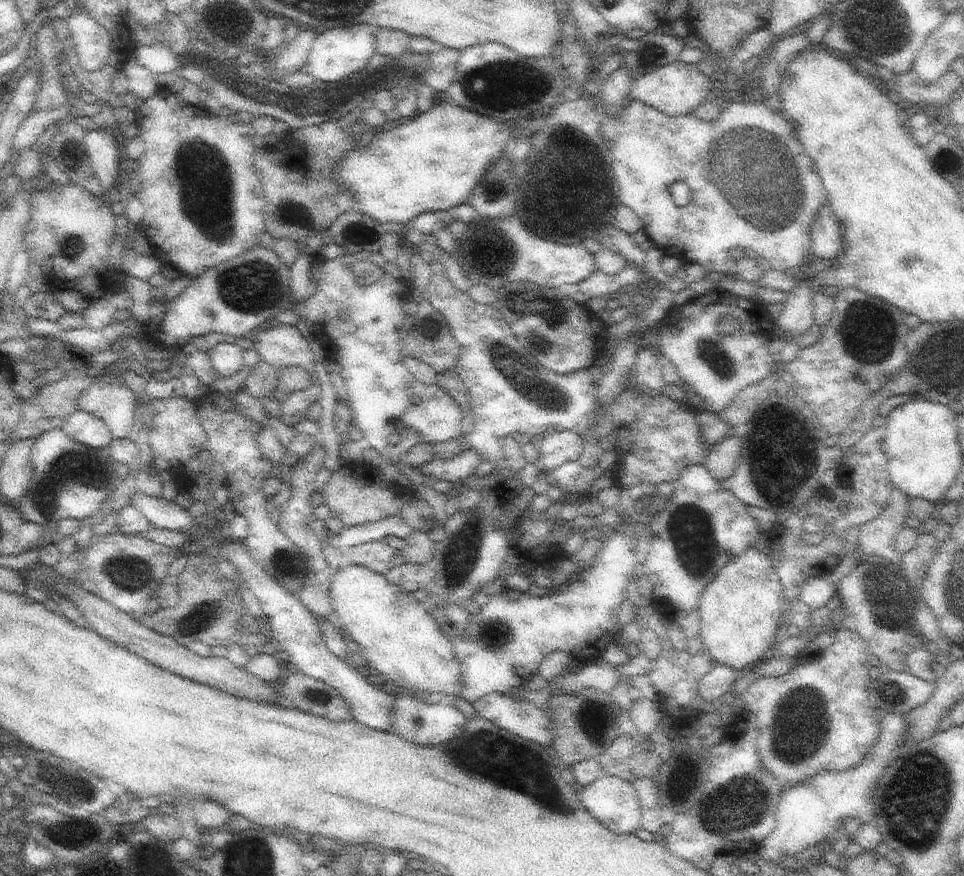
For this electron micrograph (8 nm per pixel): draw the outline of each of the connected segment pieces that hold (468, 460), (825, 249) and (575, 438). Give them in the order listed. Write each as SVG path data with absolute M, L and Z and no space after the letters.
M468 446L454 458L449 460L441 460L440 458L430 460L426 464L418 464L414 466L425 476L431 476L436 480L447 481L458 484L465 478L471 477L476 472L476 468L482 464L484 458L480 452L476 452L474 448Z
M826 202L812 228L811 260L826 258L832 261L842 254L843 249L840 220L830 208L830 202Z
M558 430L554 434L545 434L538 448L538 464L547 474L560 466L576 463L582 456L582 444L582 437L576 432Z

